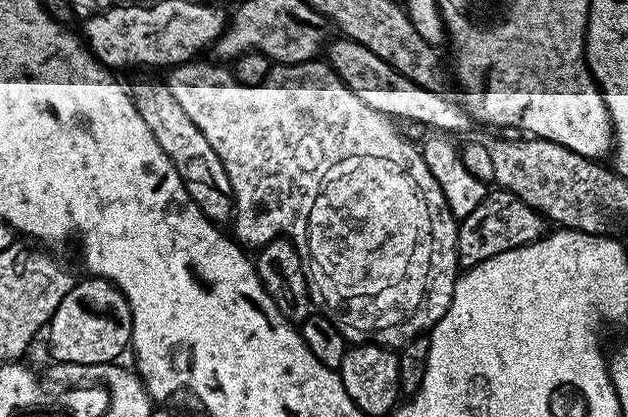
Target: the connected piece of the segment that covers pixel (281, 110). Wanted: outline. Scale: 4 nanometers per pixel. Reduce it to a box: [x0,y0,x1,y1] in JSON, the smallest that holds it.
[168,59,460,350]

